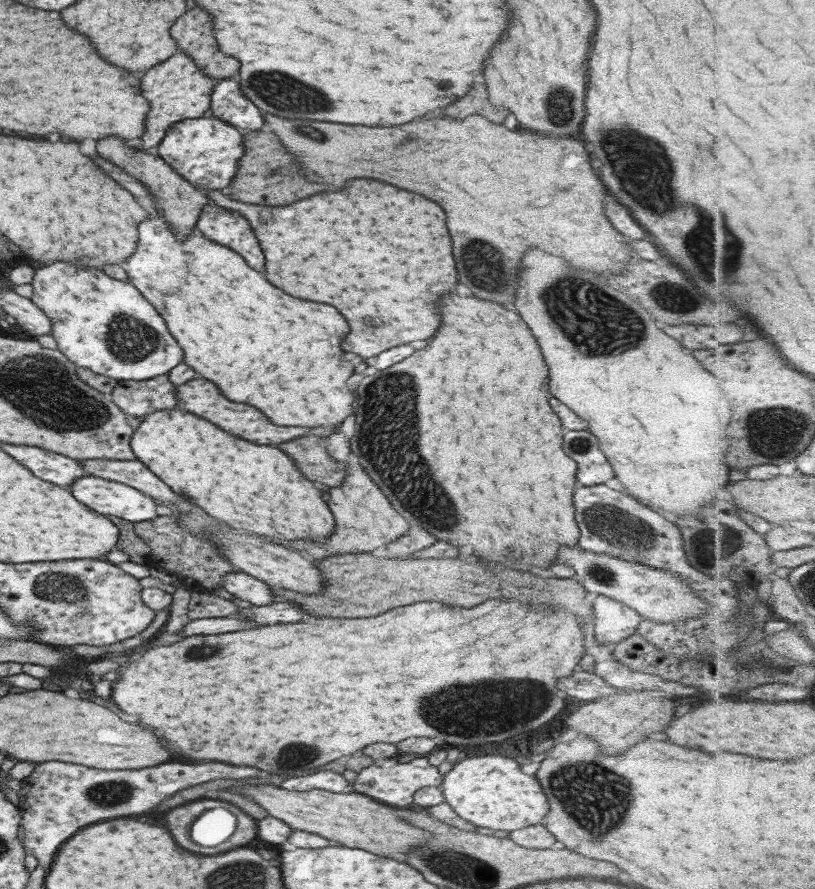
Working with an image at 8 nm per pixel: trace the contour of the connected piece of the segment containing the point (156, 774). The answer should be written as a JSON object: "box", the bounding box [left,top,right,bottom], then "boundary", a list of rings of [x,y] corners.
{"box":[17,761,261,868],"boundary":[[[47,761],[35,763],[29,776],[20,780],[17,806],[22,811],[22,840],[25,852],[33,854],[41,868],[47,868],[57,848],[79,828],[97,820],[143,814],[155,808],[173,792],[203,784],[215,778],[253,778],[261,772],[249,766],[227,766],[219,762],[179,764],[165,762],[141,770],[101,770],[77,763]]]}

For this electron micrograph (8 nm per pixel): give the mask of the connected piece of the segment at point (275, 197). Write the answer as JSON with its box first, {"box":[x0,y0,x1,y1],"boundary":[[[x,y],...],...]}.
{"box":[224,129,317,206],"boundary":[[[266,129],[247,130],[242,132],[241,137],[244,153],[238,158],[238,167],[224,190],[230,198],[245,204],[281,206],[317,192],[313,184],[309,188],[309,182],[299,176],[299,172],[291,164],[291,156],[283,150],[282,144],[279,144],[277,136],[272,132]]]}

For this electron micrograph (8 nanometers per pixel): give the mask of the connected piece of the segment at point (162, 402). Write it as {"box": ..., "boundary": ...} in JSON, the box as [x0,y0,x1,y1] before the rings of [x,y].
{"box":[110,373,175,417],"boundary":[[[165,373],[147,381],[121,381],[112,388],[110,399],[126,415],[144,417],[155,410],[175,408],[174,388]]]}

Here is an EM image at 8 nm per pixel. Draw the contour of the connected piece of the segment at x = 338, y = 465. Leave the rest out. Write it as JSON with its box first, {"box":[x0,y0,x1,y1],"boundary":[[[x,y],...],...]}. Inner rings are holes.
{"box":[277,435,345,487],"boundary":[[[303,435],[277,444],[297,466],[304,477],[312,482],[321,482],[328,487],[336,487],[345,476],[345,463],[333,460],[327,453],[321,438]]]}

